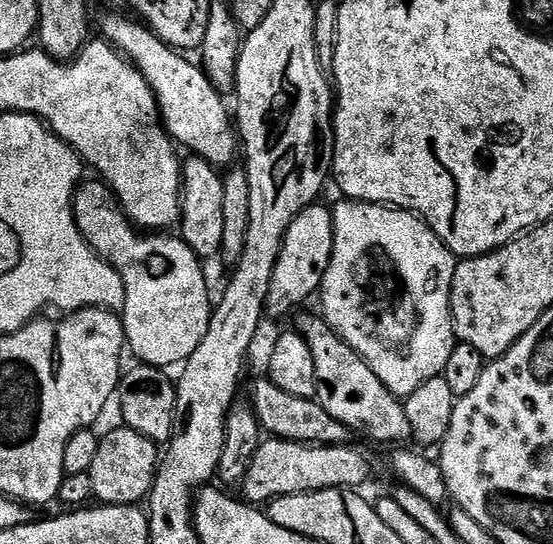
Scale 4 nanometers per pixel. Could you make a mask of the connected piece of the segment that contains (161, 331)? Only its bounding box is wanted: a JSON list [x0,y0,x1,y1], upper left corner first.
[73,180,211,368]

